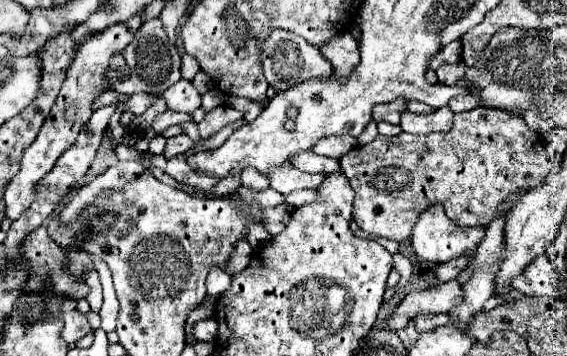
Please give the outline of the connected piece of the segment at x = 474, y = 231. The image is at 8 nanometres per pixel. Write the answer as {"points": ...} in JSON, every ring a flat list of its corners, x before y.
{"points":[[434,204,428,210,424,210,424,214,420,214,420,218,416,220,414,230,412,230,412,246,414,246,416,254,426,262,436,262,436,264,448,262,452,258,462,256,464,252,476,250,476,246,480,244,482,238,484,238,482,226,476,226,476,228,456,226,456,222,452,222,446,216,446,212,444,212,444,208,440,204]]}

